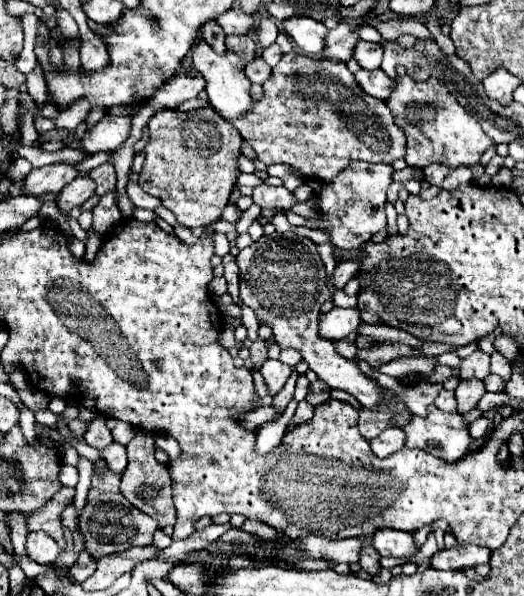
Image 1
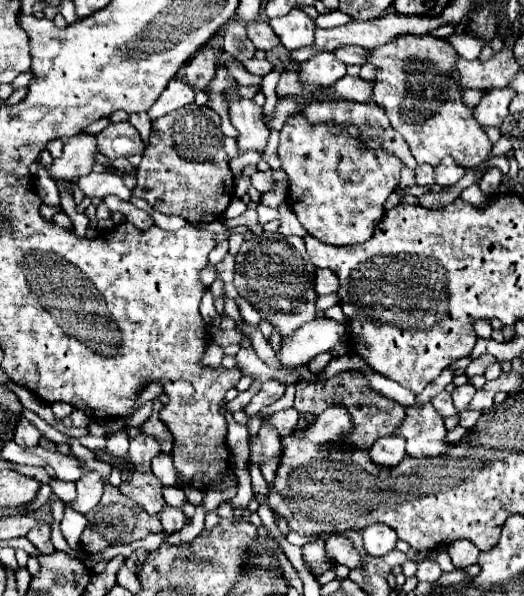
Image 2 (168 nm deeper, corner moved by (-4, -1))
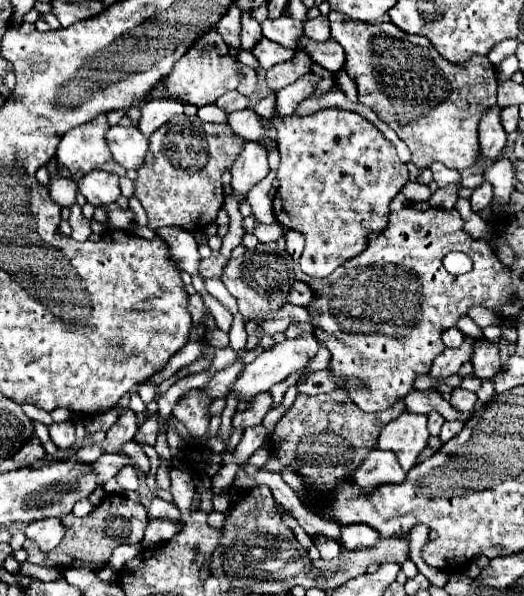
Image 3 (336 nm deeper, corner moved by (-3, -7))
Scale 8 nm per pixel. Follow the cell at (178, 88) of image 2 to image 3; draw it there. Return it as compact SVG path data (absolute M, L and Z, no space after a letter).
M157 98L157 100L147 100L141 106L141 122L139 130L149 136L155 132L159 126L169 122L175 114L181 114L185 110L185 104L173 98Z

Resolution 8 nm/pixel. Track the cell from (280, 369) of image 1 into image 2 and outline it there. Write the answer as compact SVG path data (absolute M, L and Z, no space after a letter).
M268 380L268 382L264 382L262 388L258 390L258 394L248 402L248 406L244 408L244 412L246 412L248 416L258 414L262 408L274 404L274 402L284 394L284 390L286 390L286 386L280 384L280 382L276 382L276 380Z

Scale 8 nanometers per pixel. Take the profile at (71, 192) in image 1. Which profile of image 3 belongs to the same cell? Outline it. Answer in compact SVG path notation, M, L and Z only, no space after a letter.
M93 170L91 174L79 178L79 192L93 206L107 206L119 198L119 178L105 170Z

